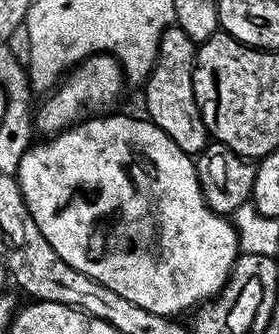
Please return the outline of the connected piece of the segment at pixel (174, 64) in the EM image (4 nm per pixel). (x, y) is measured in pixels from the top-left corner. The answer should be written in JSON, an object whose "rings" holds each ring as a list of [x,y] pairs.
{"rings":[[[168,26],[159,41],[155,66],[142,87],[143,102],[147,105],[146,117],[157,128],[161,128],[161,132],[165,132],[165,136],[169,136],[169,140],[173,140],[173,144],[181,148],[181,152],[192,156],[202,154],[209,141],[207,125],[197,108],[193,92],[196,49],[197,44],[189,40],[189,36],[185,36],[179,26]]]}

